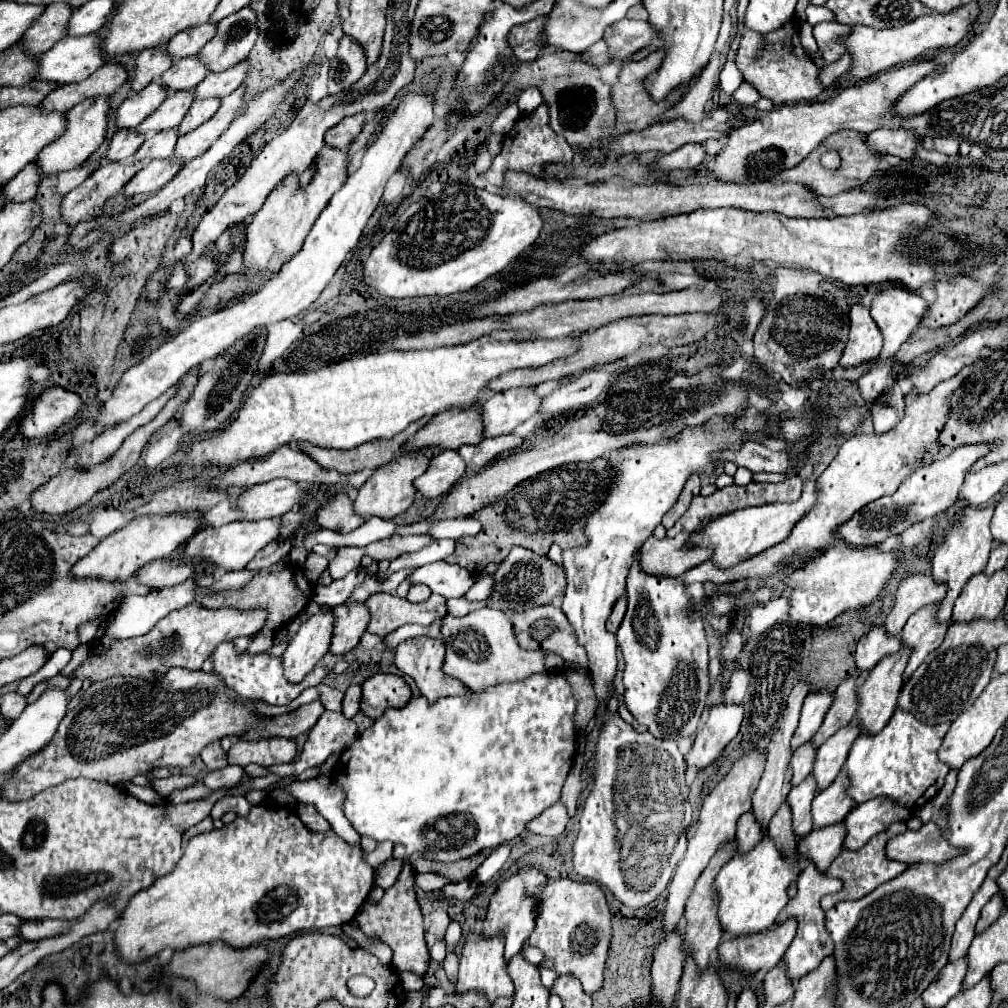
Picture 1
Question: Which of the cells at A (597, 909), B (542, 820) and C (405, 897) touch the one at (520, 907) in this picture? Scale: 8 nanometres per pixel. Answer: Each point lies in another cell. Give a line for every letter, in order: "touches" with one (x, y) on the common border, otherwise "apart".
A: touches (534, 921)
B: apart
C: apart

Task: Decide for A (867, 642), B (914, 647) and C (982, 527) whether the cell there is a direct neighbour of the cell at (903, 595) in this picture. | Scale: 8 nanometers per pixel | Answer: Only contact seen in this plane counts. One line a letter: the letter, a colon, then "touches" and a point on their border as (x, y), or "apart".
A: touches (888, 634)
B: touches (915, 613)
C: touches (940, 583)

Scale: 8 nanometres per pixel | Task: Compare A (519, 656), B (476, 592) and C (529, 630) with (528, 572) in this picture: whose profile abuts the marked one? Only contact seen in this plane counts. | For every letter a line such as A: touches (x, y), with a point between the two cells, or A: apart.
A: touches (501, 610)
B: touches (492, 586)
C: touches (530, 608)

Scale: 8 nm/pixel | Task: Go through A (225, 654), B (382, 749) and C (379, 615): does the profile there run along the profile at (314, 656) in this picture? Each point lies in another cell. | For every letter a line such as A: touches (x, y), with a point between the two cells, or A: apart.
A: touches (299, 681)
B: apart
C: apart

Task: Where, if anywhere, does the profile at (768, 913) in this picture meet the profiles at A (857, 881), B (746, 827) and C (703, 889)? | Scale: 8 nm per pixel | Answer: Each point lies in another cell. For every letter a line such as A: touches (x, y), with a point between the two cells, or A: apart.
A: apart
B: touches (751, 849)
C: touches (714, 897)

